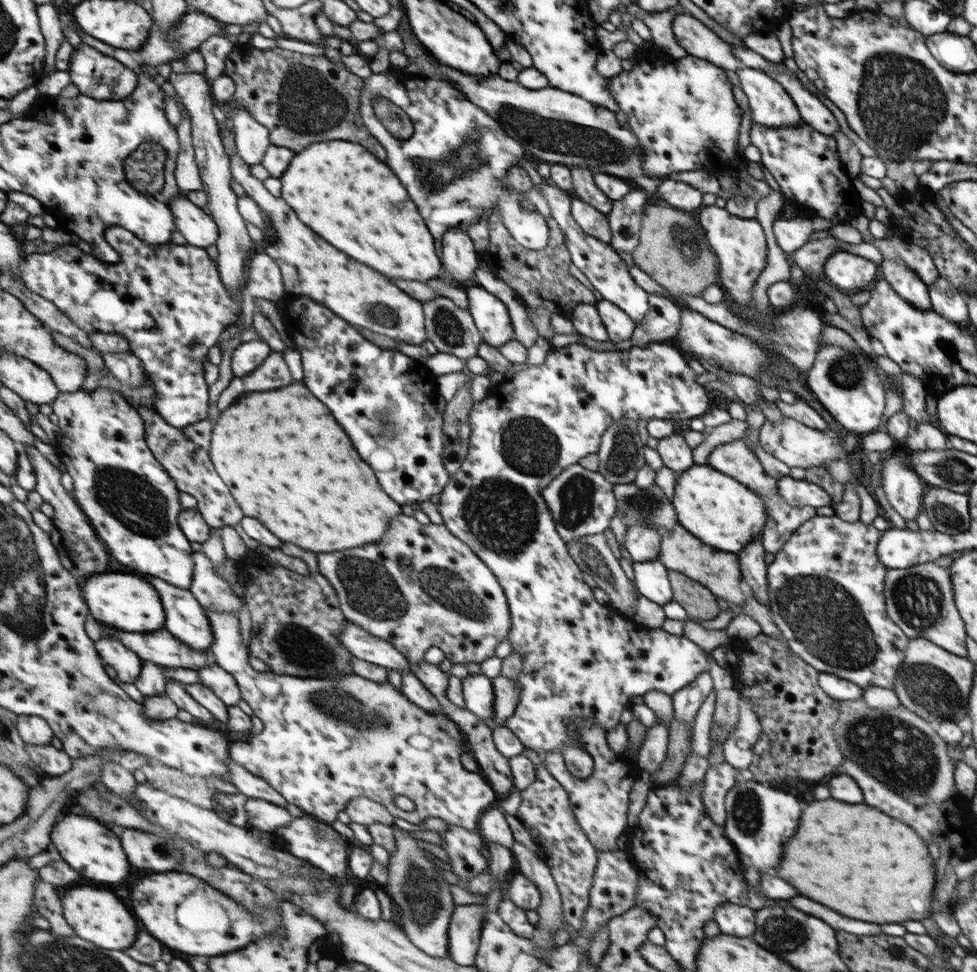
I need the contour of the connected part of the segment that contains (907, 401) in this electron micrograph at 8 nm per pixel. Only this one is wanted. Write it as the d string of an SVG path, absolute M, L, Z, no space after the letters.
M906 372L901 373L898 380L902 389L903 412L918 423L931 423L931 418L926 413L928 390L925 385L918 378L914 378L914 376L906 374Z

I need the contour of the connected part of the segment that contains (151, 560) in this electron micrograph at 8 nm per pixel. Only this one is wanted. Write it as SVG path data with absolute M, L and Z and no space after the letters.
M100 386L92 392L82 389L62 393L52 405L54 413L59 417L63 434L56 444L58 454L67 472L74 478L74 498L86 516L89 516L111 556L126 566L162 577L174 586L190 590L196 574L196 558L192 541L186 536L180 521L182 511L185 510L180 502L181 489L150 448L144 415L125 399L122 392Z

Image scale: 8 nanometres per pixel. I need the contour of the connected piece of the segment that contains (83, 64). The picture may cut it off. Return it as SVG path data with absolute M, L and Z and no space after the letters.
M86 43L76 48L70 68L73 82L79 87L80 92L92 98L122 100L134 95L136 88L140 85L140 75L134 70L122 64L120 60L107 56Z

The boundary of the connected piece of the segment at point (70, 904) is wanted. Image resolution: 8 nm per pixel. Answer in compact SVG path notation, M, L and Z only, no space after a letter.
M82 886L82 888L70 890L64 898L64 904L66 904L66 910L78 910L78 912L66 912L66 918L84 940L90 940L108 950L126 950L136 942L138 922L128 910L128 906L120 902L114 892L100 890L94 886Z

